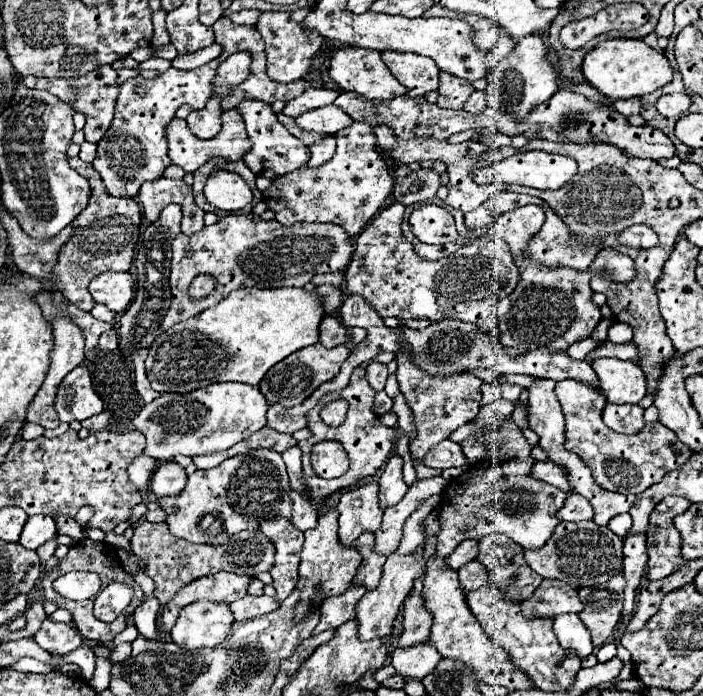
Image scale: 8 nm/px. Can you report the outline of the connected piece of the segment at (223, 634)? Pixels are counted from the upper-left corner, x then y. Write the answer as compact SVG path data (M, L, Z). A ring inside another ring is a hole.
M196 601L182 609L170 635L182 649L212 647L228 637L232 623L234 619L226 603Z

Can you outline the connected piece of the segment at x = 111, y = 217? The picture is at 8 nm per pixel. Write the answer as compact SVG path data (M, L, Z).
M68 159L70 167L76 169L82 177L90 181L92 197L88 207L74 219L74 235L60 249L58 263L54 265L52 277L56 281L54 287L62 291L62 295L72 301L76 307L90 311L94 307L94 299L88 293L88 283L104 273L104 271L130 271L134 261L134 249L140 233L140 207L134 199L116 199L112 197L92 163L84 163L82 159Z

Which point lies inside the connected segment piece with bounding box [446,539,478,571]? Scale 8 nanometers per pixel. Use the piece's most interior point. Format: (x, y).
(468, 550)

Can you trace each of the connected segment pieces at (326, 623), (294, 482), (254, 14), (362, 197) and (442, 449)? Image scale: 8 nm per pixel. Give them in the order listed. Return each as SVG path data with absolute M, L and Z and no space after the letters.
M350 585L348 591L336 595L336 597L326 597L326 601L322 601L322 605L320 605L320 623L316 625L316 629L312 633L318 635L320 631L340 627L348 619L354 619L356 617L354 605L364 593L366 593L366 589L360 589L360 585Z
M290 447L282 453L282 457L284 457L284 463L286 463L286 467L288 467L288 475L290 475L290 484L292 485L292 489L303 494L303 471L302 471L302 452L297 447Z
M248 9L228 15L228 19L238 23L238 25L254 25L258 21L258 17L260 17L260 11L248 11Z
M374 133L364 135L364 157L348 157L348 147L338 147L338 153L328 163L324 163L316 169L300 167L292 173L286 173L284 177L274 179L272 187L268 189L268 199L264 193L264 201L276 213L276 221L280 221L282 225L294 225L300 221L322 221L322 223L332 221L332 223L342 225L346 229L346 233L350 233L350 235L360 233L362 227L374 217L374 213L390 197L392 187L394 187L394 179L388 171L388 165L384 161L384 157L376 151L374 143L376 143Z
M450 439L440 441L430 453L424 457L424 465L432 469L448 469L448 467L464 467L468 461L462 453L462 447Z

